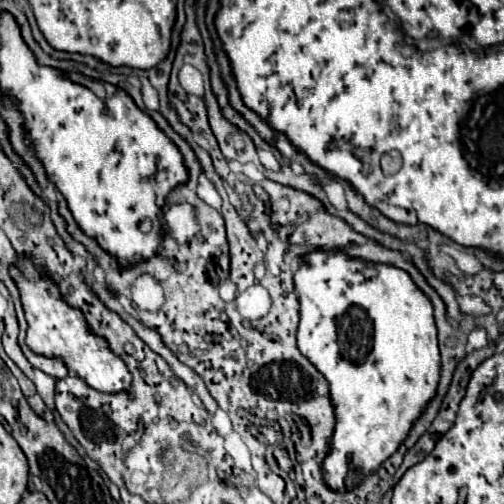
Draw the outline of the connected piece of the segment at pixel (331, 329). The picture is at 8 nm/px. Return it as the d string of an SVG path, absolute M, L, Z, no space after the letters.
M321 249L311 251L307 257L301 259L301 267L295 271L295 291L297 291L299 303L301 303L297 347L315 365L315 369L319 373L323 373L325 381L329 383L329 401L331 401L333 413L335 413L335 429L333 429L333 435L331 435L331 441L329 441L329 449L327 449L327 453L321 461L323 481L331 491L339 491L339 493L351 491L357 485L361 485L367 475L375 473L375 469L379 469L379 465L383 465L383 461L387 461L387 457L391 457L399 449L399 445L407 439L411 427L423 415L427 403L437 393L439 373L441 373L441 357L439 357L439 347L437 347L437 327L435 327L435 321L433 321L433 307L431 307L431 301L415 287L415 283L411 281L411 277L405 271L389 267L389 265L375 265L375 263L363 263L363 261L347 259L341 253L321 251Z

